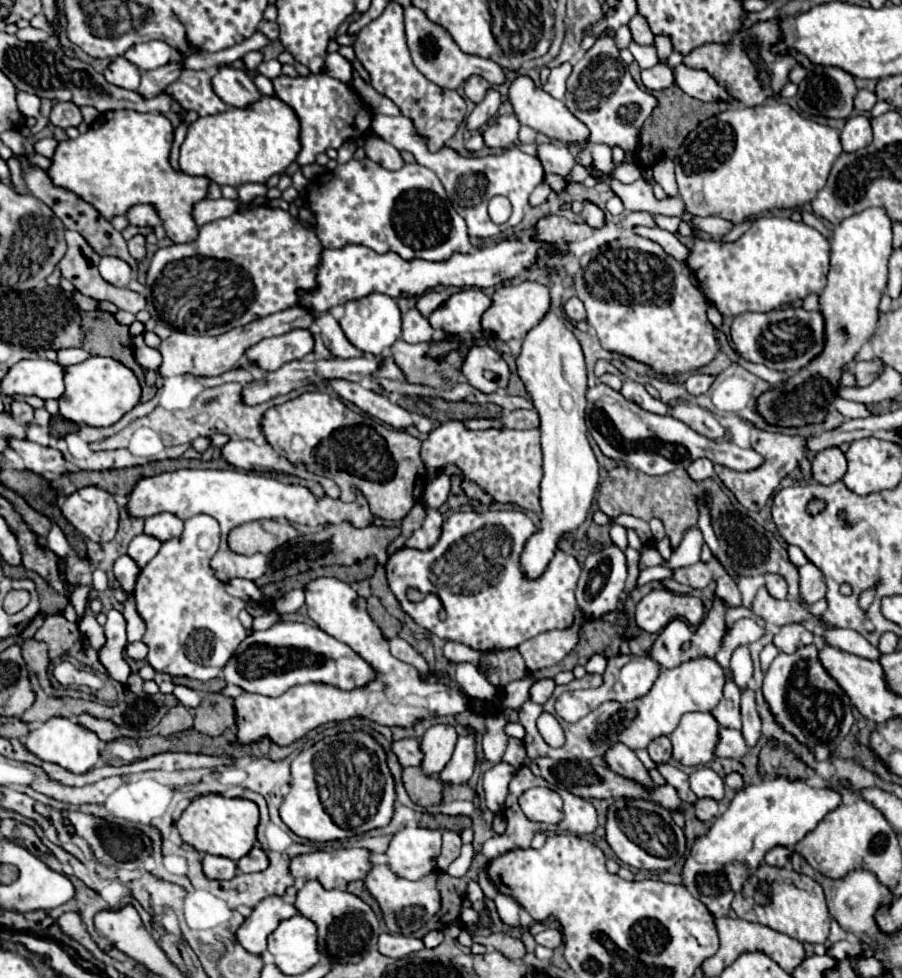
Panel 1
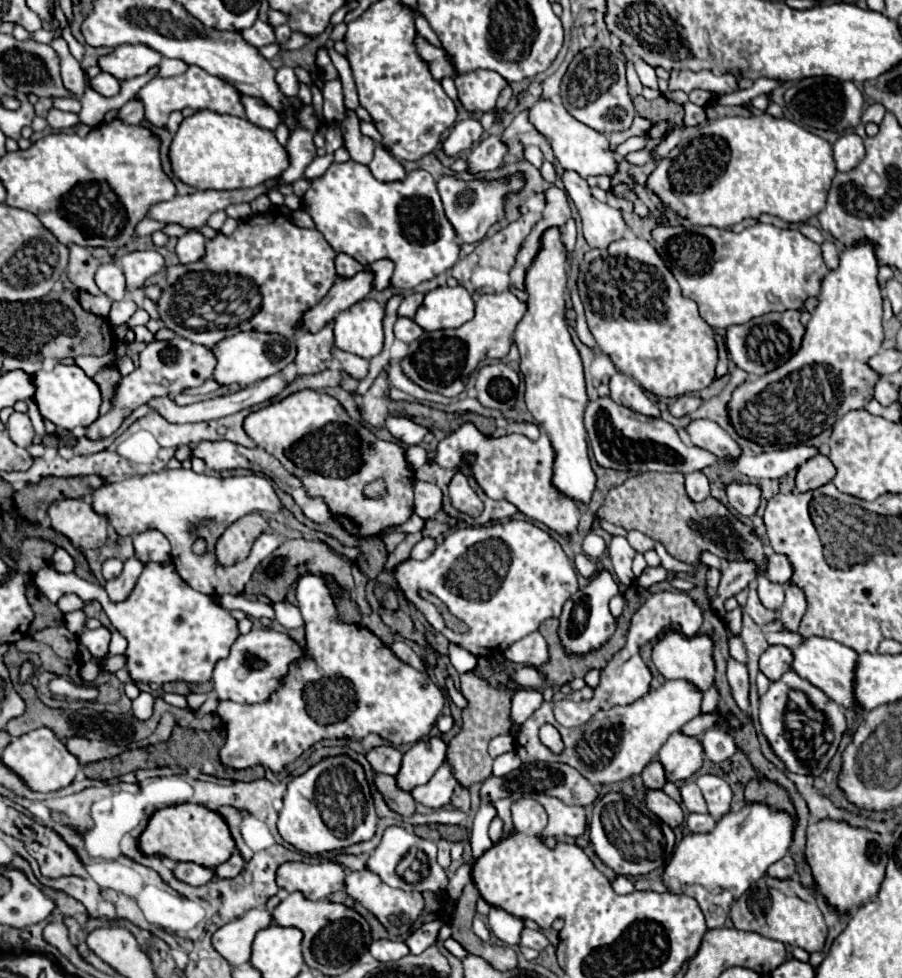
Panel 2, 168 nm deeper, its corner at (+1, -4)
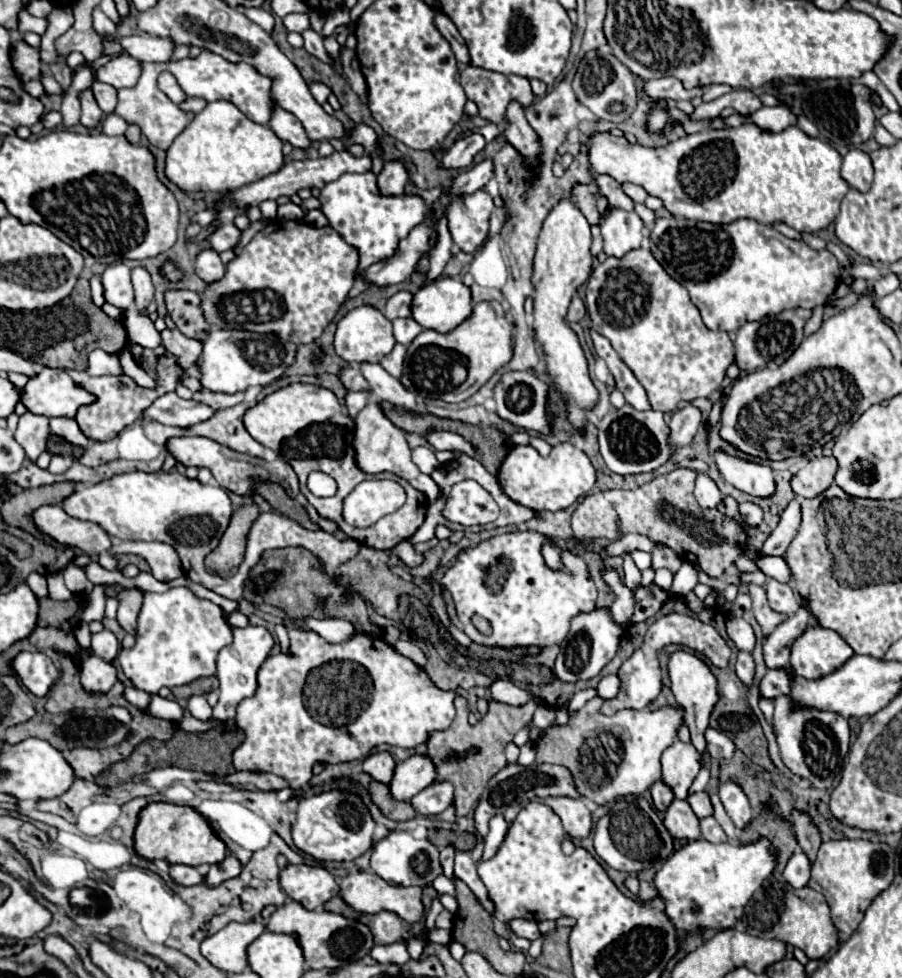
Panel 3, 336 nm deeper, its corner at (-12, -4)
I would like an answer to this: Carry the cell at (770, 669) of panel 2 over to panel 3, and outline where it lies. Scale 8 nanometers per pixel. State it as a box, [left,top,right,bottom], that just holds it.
[759,670,791,700]

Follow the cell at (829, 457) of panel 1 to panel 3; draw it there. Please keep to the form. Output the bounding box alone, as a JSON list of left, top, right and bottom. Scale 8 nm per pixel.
[791,456,837,498]

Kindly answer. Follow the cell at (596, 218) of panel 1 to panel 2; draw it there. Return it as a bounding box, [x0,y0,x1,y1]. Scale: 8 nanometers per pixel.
[560,170,626,250]

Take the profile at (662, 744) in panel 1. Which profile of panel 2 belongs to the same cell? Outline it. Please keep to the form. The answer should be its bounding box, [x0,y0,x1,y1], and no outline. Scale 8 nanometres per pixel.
[642,760,666,788]

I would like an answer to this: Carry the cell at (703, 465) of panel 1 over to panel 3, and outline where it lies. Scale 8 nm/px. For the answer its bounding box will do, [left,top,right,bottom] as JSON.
[695,474,721,508]

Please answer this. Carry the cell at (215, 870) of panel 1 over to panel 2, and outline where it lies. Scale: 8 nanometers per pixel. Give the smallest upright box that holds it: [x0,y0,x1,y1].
[174,862,214,886]

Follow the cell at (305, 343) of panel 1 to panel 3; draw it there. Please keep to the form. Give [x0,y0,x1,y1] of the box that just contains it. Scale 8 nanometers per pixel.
[199,328,295,394]

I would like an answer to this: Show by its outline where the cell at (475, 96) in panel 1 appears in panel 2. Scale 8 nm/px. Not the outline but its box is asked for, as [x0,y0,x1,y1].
[456,70,506,112]

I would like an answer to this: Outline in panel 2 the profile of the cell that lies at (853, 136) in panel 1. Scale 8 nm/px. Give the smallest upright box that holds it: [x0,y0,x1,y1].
[834,132,864,172]

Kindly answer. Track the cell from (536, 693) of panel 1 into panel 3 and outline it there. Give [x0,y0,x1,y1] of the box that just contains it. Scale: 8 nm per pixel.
[489,680,533,706]

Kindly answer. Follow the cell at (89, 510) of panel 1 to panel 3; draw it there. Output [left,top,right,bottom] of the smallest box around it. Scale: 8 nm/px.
[33,506,111,558]

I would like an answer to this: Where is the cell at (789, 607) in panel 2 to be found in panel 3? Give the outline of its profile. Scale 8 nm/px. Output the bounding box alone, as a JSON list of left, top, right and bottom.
[763,606,809,668]

